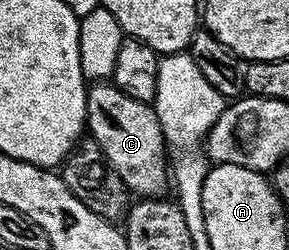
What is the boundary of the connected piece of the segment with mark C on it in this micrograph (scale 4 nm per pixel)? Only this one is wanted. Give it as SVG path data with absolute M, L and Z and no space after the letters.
M98 82L86 93L86 126L88 136L99 144L105 162L138 198L158 198L168 182L166 152L168 145L160 122L150 104L128 98L113 82Z

